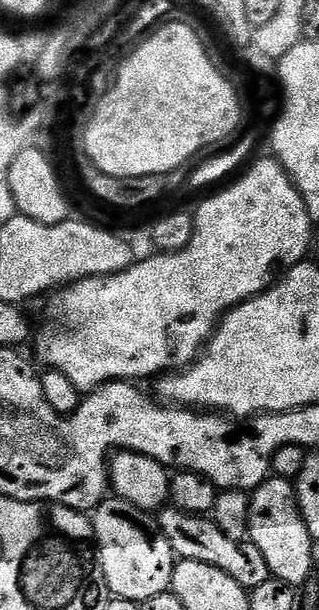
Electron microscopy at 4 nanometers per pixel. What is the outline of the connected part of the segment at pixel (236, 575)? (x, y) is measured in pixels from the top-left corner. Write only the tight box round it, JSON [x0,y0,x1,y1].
[157,506,272,590]

